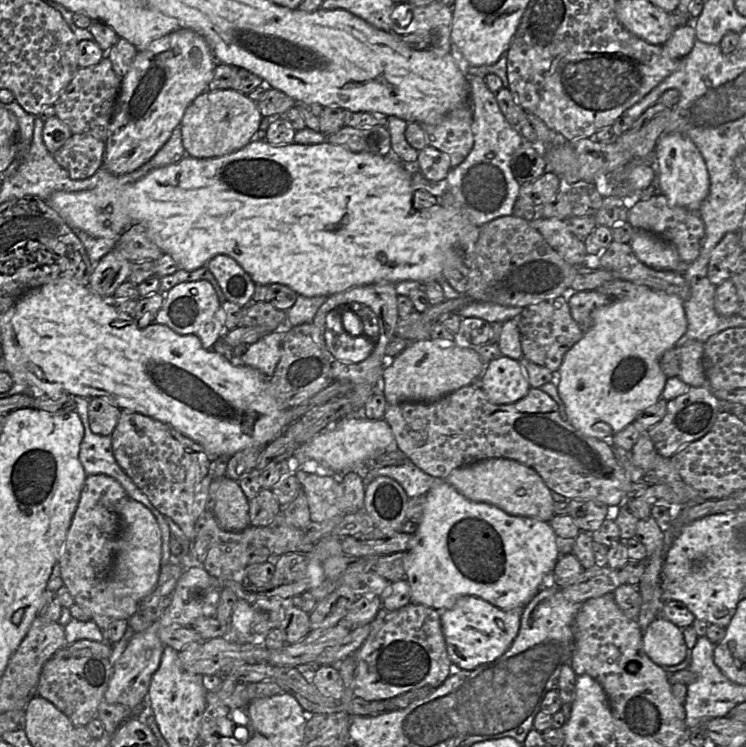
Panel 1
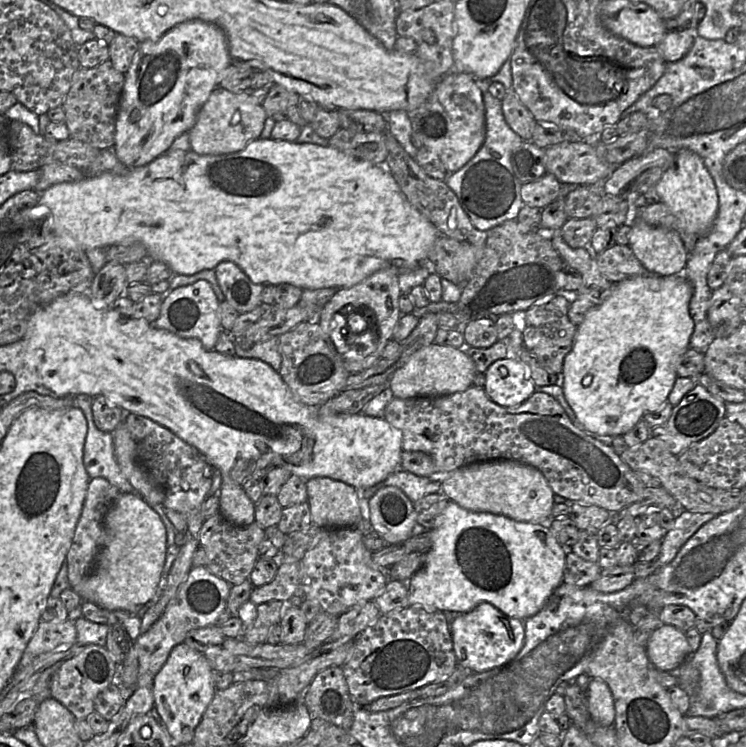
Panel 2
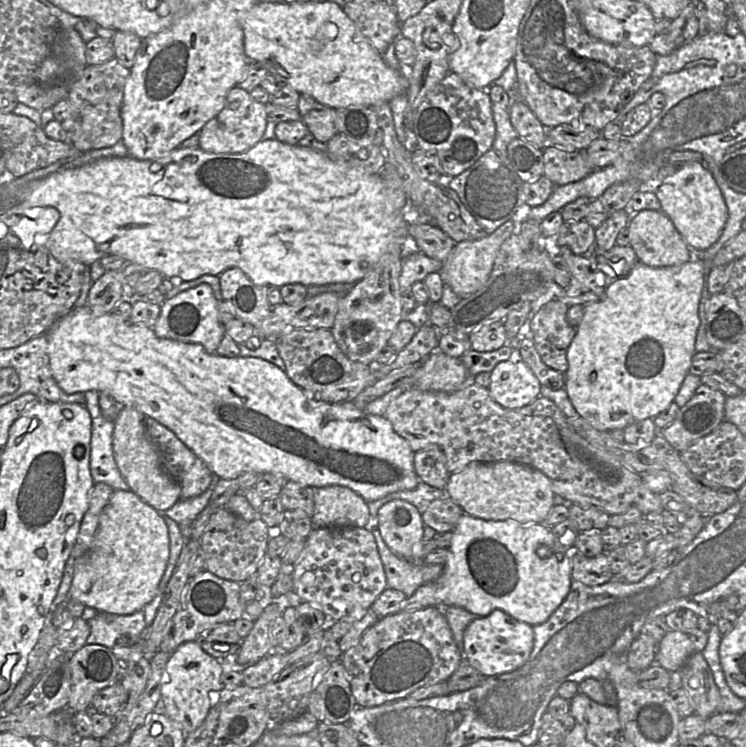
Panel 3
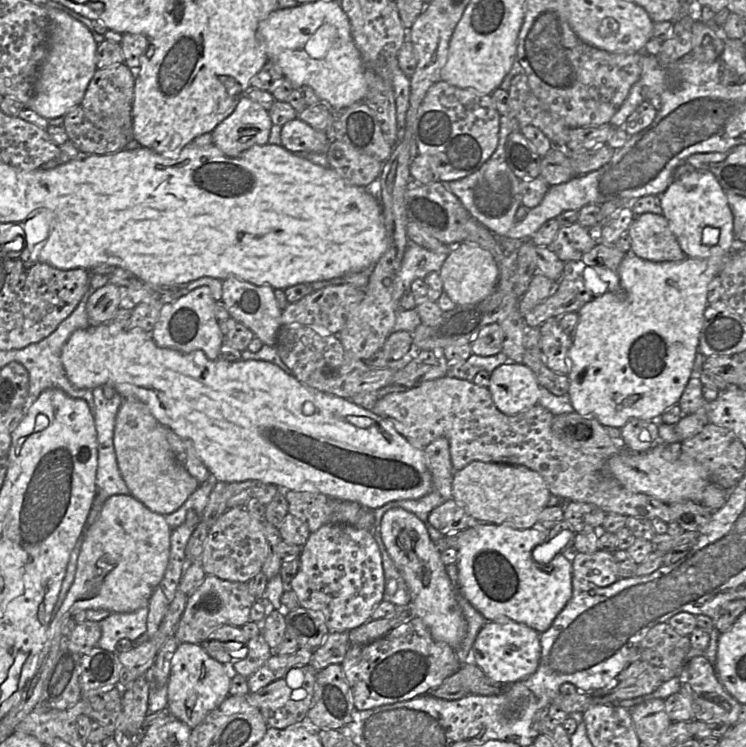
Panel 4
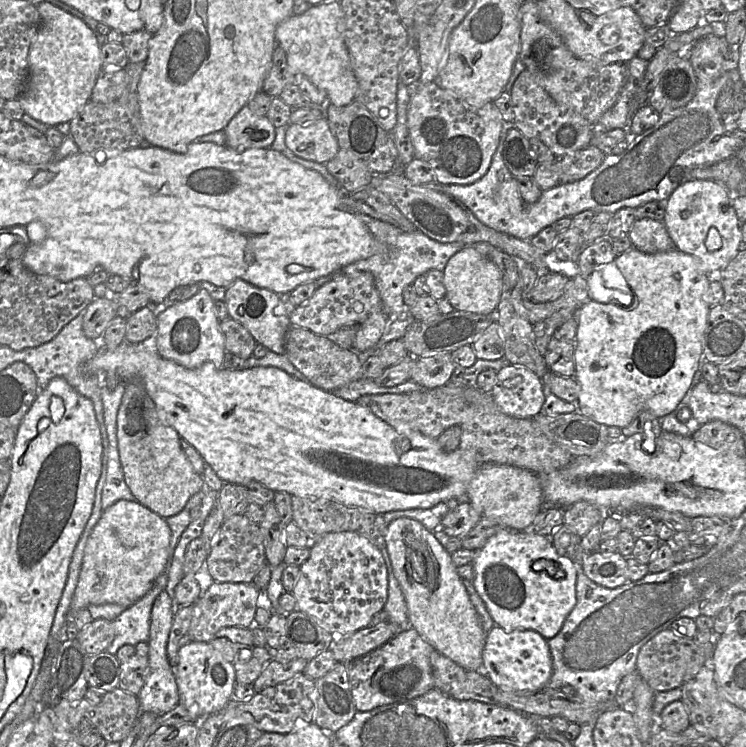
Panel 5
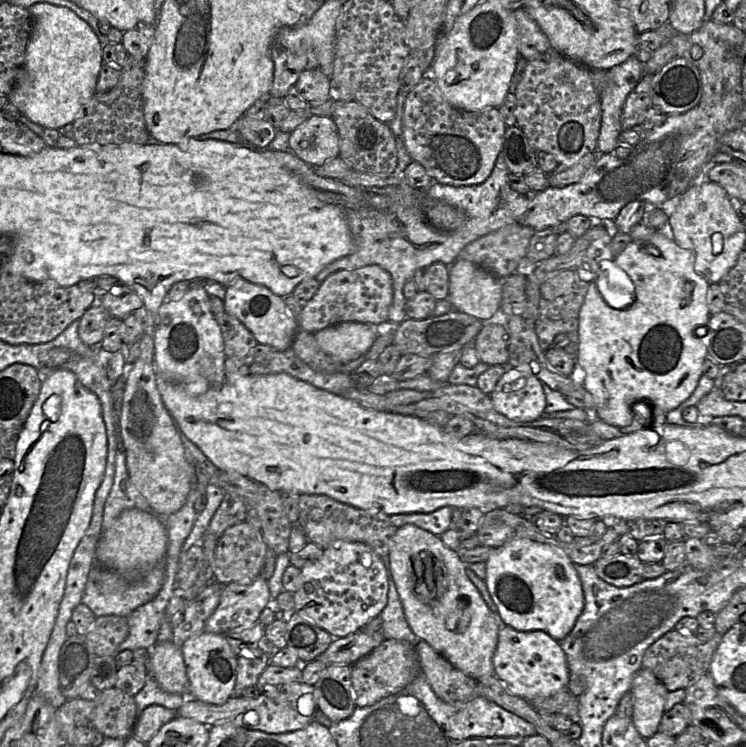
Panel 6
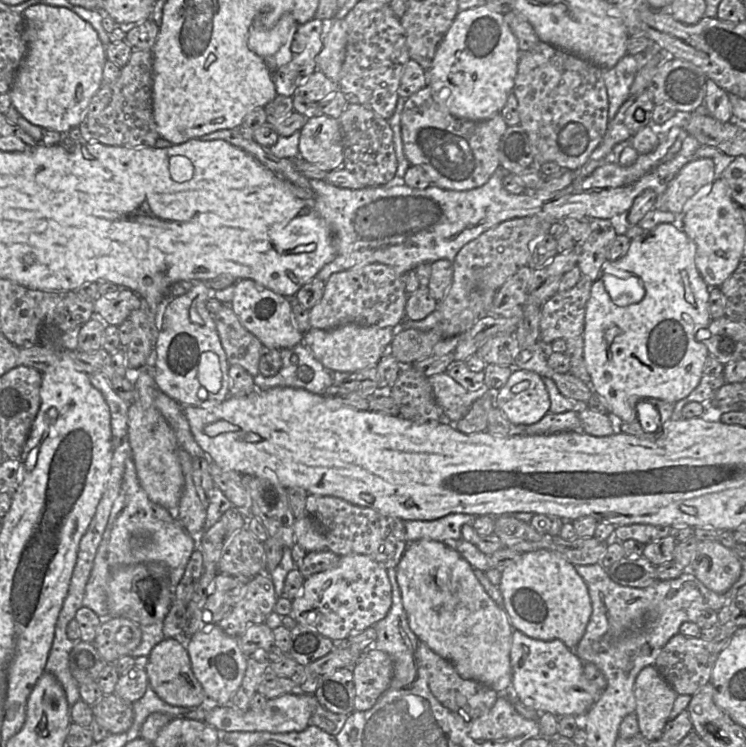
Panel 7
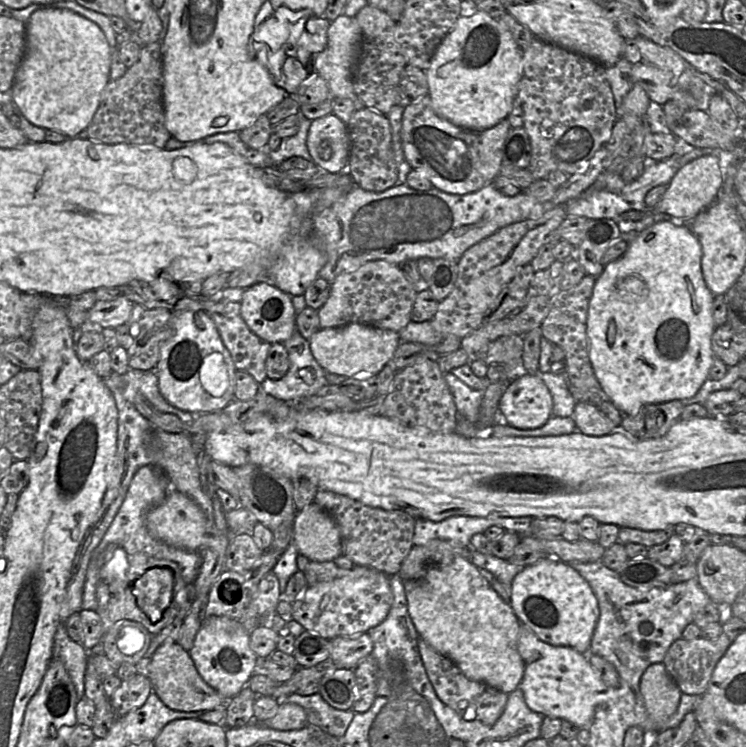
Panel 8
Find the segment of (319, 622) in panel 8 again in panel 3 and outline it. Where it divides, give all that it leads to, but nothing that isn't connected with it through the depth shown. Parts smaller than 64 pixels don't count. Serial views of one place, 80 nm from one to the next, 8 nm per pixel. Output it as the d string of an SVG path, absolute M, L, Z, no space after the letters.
M359 527L314 528L306 539L306 544L292 575L293 590L303 602L319 607L327 622L337 622L343 617L361 619L372 608L379 595L387 588L385 571L373 534Z

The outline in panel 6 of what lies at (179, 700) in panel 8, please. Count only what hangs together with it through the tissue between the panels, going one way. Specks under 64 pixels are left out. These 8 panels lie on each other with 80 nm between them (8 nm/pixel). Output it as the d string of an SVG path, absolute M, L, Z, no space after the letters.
M173 641L156 643L148 648L147 673L152 674L159 686L169 693L189 693L189 681L182 649Z

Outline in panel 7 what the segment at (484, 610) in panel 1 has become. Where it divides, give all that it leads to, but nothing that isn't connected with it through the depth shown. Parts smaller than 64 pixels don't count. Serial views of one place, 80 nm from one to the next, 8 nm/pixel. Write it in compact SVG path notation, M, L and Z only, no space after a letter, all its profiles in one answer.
M514 629L510 660L516 696L538 712L555 716L585 716L603 693L586 678L581 659L560 640L538 640Z

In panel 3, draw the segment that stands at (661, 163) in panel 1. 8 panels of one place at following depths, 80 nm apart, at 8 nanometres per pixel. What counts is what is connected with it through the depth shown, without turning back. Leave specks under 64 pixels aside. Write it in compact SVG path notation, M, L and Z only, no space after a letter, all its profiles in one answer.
M701 162L684 163L675 173L665 178L655 195L660 201L661 211L669 217L692 251L706 250L718 240L728 217L727 207L712 174Z

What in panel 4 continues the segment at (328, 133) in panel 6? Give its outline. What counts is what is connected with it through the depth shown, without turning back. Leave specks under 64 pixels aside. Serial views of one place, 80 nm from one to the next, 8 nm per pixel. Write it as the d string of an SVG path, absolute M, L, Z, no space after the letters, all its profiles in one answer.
M296 118L281 129L282 146L292 153L312 152L327 154L331 140L323 132Z

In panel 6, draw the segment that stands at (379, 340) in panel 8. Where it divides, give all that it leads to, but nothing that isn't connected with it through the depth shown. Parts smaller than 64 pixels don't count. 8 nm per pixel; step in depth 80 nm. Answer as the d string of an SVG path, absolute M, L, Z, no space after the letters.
M345 322L315 332L319 347L340 362L365 354L378 336L377 326Z

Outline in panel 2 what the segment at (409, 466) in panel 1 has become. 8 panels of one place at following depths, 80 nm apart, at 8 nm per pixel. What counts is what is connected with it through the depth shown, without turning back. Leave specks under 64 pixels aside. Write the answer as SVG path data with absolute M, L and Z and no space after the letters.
M403 469L390 474L380 484L398 487L411 502L416 502L429 494L442 493L440 482L429 477L415 475Z

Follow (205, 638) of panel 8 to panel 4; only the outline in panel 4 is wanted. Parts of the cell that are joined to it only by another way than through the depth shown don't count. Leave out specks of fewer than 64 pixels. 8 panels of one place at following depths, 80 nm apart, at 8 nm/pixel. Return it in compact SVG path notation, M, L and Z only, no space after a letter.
M180 643L171 660L166 684L167 709L174 718L194 729L230 695L232 677L230 670L210 657L200 644Z

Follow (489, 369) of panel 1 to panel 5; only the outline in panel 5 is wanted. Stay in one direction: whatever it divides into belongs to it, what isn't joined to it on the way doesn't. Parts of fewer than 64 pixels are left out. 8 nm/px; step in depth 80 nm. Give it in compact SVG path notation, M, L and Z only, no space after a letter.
M520 365L504 366L497 372L490 392L498 409L514 418L534 418L544 403L542 380Z

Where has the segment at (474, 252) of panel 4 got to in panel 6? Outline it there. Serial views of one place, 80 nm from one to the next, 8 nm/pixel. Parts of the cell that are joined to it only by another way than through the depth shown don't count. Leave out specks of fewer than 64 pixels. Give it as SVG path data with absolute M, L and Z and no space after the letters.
M456 259L449 266L447 300L454 310L488 322L499 316L502 280L470 261Z

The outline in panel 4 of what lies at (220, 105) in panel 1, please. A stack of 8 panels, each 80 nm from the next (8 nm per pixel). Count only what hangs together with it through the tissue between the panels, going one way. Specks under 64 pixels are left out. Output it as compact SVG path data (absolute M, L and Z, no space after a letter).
M245 95L235 110L212 131L213 145L228 156L236 156L252 146L268 144L272 126L268 111Z

